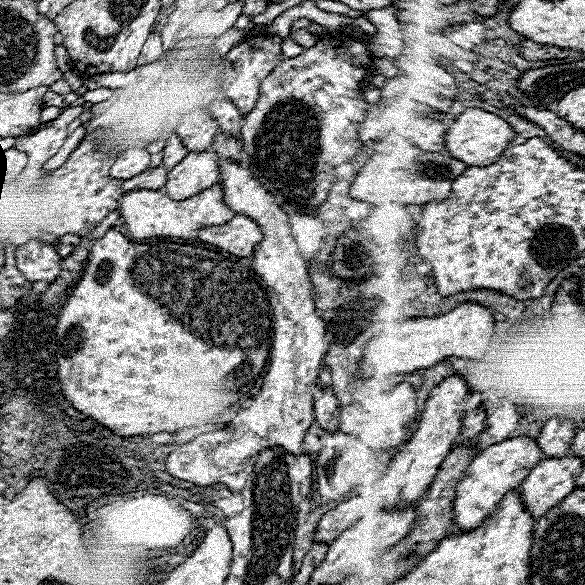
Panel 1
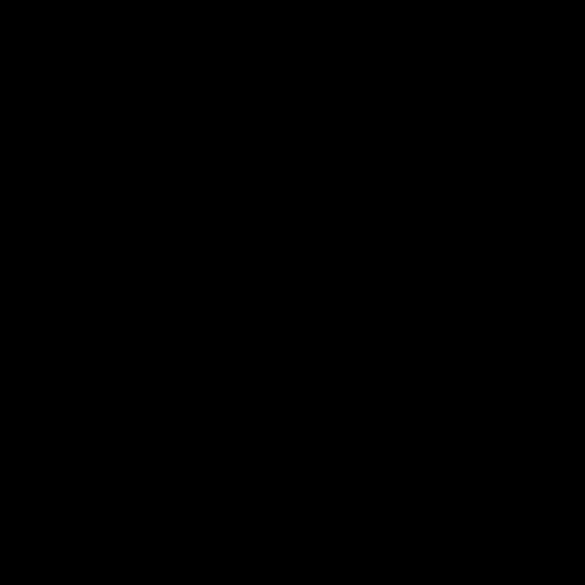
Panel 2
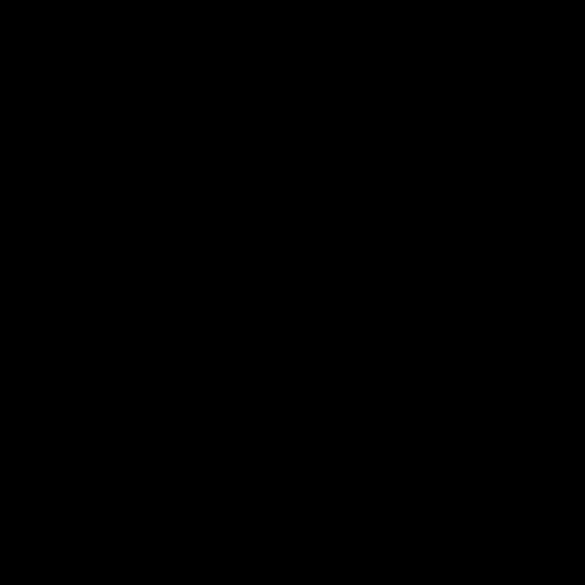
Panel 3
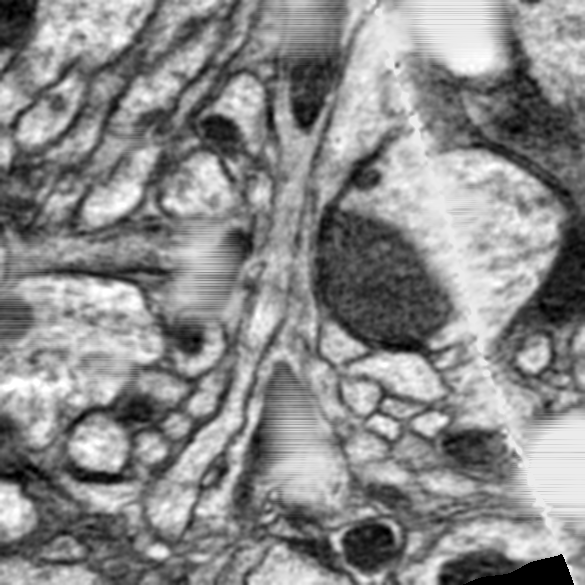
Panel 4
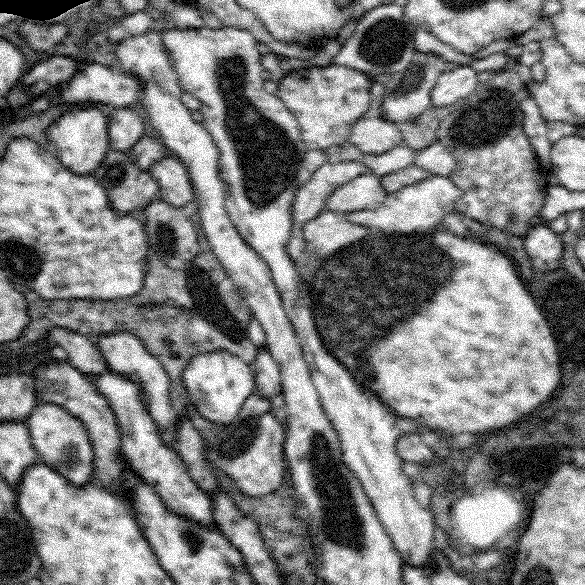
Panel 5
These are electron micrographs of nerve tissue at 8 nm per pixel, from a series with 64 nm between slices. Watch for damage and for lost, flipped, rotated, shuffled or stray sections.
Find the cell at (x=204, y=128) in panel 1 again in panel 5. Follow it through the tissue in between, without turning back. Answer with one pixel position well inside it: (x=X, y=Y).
(x=378, y=136)

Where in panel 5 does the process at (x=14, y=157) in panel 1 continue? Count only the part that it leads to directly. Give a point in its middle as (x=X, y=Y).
(x=576, y=167)

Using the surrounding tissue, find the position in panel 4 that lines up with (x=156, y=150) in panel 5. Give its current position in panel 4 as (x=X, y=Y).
(x=183, y=429)

